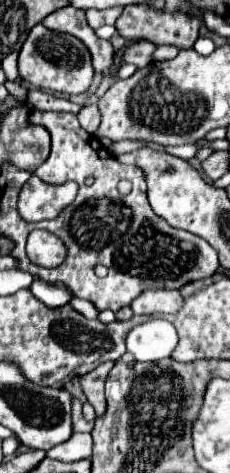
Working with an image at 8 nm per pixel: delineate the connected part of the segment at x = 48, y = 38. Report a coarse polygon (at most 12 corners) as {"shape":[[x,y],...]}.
{"shape":[[36,24],[20,78],[42,90],[86,92],[94,76],[78,38]]}

